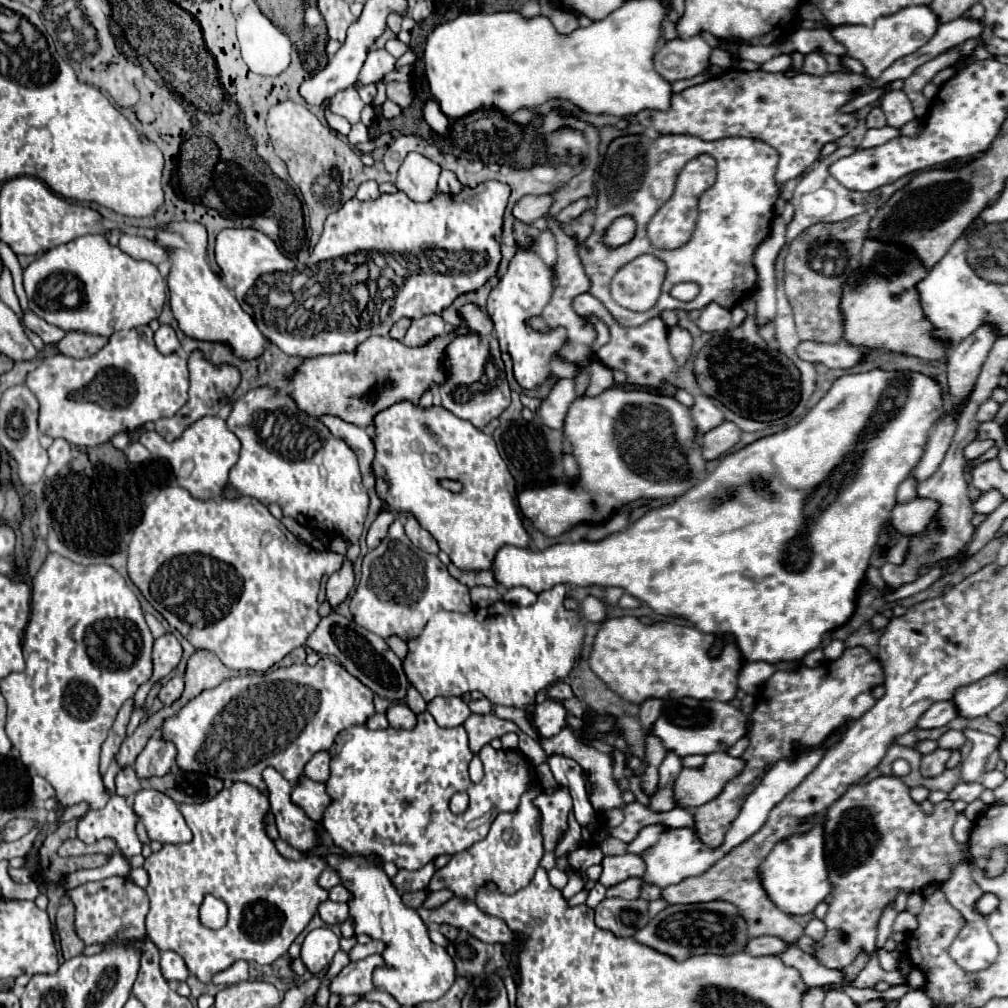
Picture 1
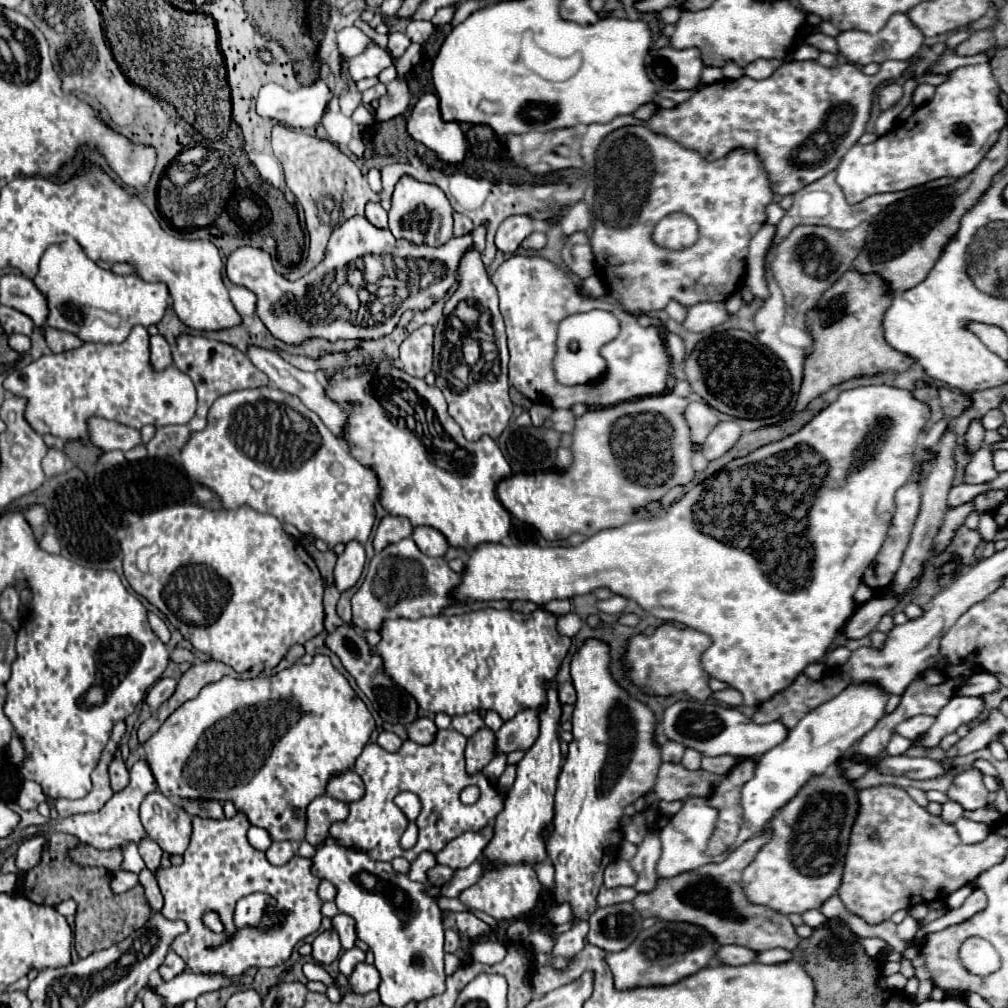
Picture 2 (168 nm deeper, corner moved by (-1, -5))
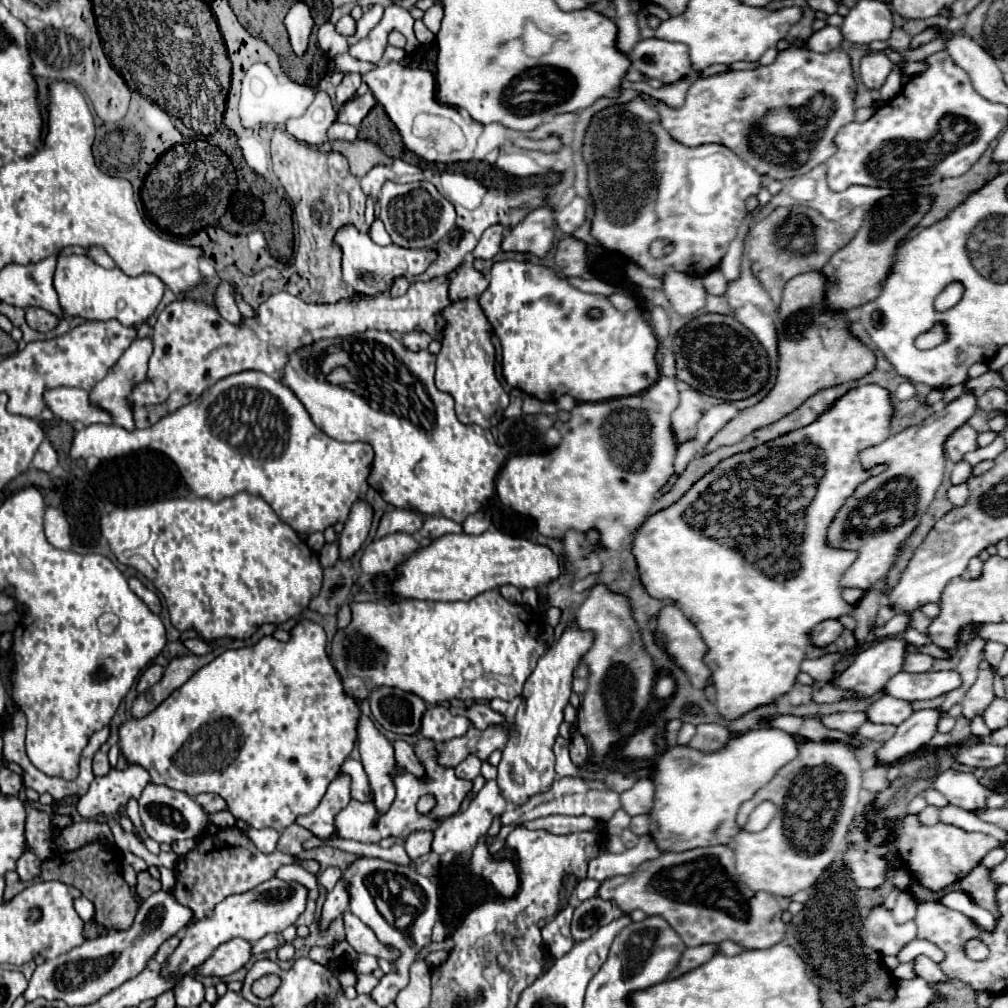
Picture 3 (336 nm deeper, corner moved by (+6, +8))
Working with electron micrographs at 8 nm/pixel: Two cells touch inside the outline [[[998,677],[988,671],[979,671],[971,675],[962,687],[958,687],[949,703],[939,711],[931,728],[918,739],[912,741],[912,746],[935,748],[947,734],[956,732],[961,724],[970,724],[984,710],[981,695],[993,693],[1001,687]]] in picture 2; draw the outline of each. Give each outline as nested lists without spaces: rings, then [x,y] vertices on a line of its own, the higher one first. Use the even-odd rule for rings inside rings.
[[[979,671],[975,675],[971,675],[970,679],[967,679],[962,687],[958,687],[952,697],[981,697],[981,695],[997,691],[1001,686],[998,677],[993,676],[988,671]]]
[[[958,696],[952,697],[949,703],[939,711],[931,728],[918,739],[912,741],[912,746],[935,748],[947,734],[956,732],[961,724],[970,724],[980,716],[984,707],[981,697]]]

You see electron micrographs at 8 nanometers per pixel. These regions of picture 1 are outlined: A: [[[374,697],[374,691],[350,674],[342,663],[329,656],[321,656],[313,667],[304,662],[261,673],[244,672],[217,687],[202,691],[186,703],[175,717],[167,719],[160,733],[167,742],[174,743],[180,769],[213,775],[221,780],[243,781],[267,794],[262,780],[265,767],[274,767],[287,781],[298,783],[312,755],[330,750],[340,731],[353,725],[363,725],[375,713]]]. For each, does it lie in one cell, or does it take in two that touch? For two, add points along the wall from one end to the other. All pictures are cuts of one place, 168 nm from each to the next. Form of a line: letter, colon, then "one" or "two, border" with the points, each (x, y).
A: one

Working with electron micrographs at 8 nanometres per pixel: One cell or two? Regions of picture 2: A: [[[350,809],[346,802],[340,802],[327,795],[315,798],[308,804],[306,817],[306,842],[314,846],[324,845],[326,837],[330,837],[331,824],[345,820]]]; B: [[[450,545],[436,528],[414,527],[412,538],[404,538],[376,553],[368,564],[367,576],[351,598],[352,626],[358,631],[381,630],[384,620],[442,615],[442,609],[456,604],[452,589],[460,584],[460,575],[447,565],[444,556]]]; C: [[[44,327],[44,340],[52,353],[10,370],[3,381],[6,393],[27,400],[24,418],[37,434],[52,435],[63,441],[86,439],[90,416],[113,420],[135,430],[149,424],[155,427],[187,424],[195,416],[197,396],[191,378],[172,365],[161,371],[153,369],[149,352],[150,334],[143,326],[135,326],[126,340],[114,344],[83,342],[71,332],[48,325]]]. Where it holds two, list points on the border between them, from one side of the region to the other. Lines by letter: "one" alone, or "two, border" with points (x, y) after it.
A: one
B: two, border (412, 538), (412, 541), (425, 554), (443, 557)
C: two, border (83, 343), (72, 349), (52, 353)

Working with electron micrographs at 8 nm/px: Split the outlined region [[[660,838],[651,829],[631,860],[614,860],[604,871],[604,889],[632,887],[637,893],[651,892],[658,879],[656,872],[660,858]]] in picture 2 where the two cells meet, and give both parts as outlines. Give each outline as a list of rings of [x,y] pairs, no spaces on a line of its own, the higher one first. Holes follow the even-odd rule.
[[[651,829],[638,847],[635,856],[628,861],[637,874],[637,882],[635,886],[632,886],[637,893],[651,892],[655,888],[658,879],[656,866],[660,858],[660,848],[660,838],[655,829]]]
[[[618,858],[618,860],[614,860],[614,863],[609,863],[604,871],[604,889],[632,887],[636,882],[637,874],[627,860]]]

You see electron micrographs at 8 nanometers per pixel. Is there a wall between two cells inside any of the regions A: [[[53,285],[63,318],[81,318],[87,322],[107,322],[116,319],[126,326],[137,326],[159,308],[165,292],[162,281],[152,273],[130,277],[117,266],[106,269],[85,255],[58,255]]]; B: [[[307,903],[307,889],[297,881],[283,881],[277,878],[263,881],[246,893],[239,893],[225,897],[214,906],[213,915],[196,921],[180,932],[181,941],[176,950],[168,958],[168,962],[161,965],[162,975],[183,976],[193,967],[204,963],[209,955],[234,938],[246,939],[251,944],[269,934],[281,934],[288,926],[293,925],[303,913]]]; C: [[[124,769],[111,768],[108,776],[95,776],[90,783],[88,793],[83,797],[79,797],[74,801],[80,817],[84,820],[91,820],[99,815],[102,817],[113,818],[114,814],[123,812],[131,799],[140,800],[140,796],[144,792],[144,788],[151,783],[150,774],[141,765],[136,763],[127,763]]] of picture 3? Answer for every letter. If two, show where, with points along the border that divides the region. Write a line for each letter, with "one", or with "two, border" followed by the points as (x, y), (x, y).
A: one
B: one
C: one

